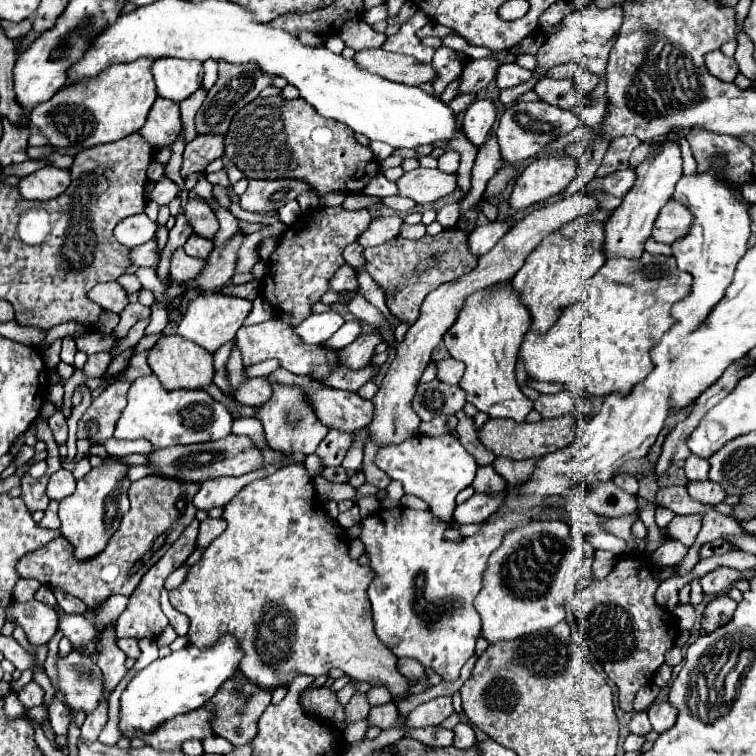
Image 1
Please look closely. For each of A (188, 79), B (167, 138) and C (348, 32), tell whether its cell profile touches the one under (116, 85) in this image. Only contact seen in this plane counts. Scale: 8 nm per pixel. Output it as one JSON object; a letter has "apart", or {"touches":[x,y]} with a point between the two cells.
{"A":{"touches":[153,78]},"B":{"touches":[147,114]},"C":"apart"}

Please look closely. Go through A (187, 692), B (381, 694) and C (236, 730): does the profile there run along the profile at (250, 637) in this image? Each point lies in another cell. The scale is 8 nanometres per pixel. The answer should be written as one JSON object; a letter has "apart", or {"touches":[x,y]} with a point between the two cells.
{"A":{"touches":[217,640]},"B":{"touches":[386,688]},"C":{"touches":[251,680]}}

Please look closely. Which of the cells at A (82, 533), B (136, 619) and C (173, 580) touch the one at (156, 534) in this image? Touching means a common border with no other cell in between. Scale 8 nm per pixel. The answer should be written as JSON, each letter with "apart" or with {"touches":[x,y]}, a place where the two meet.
{"A":{"touches":[109,538]},"B":{"touches":[161,556]},"C":"apart"}

